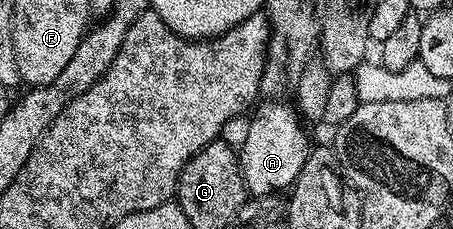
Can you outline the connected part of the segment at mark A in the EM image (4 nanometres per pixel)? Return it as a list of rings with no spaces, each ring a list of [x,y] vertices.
[[[271,99],[263,103],[267,105],[260,104],[254,110],[255,118],[246,122],[249,136],[245,138],[243,148],[238,150],[243,183],[247,186],[248,194],[256,198],[278,194],[278,189],[290,190],[309,152],[307,137],[303,134],[305,125],[300,114],[290,104],[287,106],[283,103],[282,100]]]

